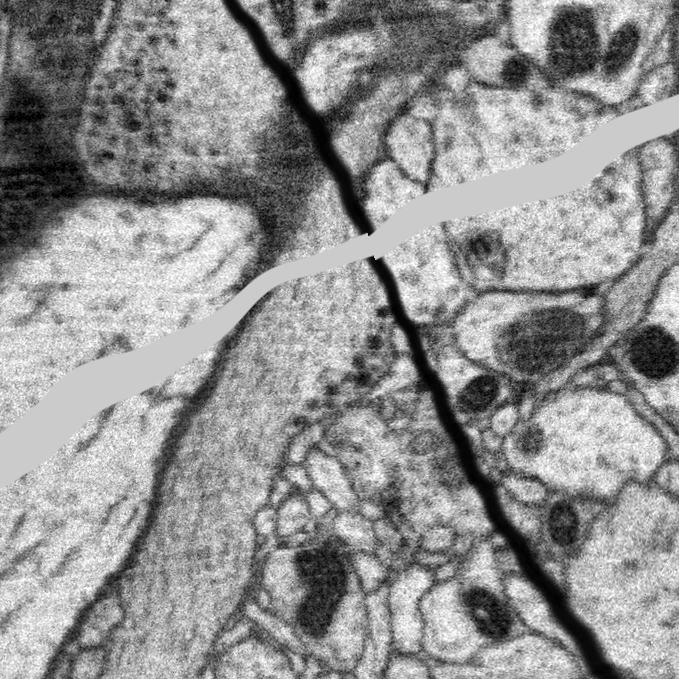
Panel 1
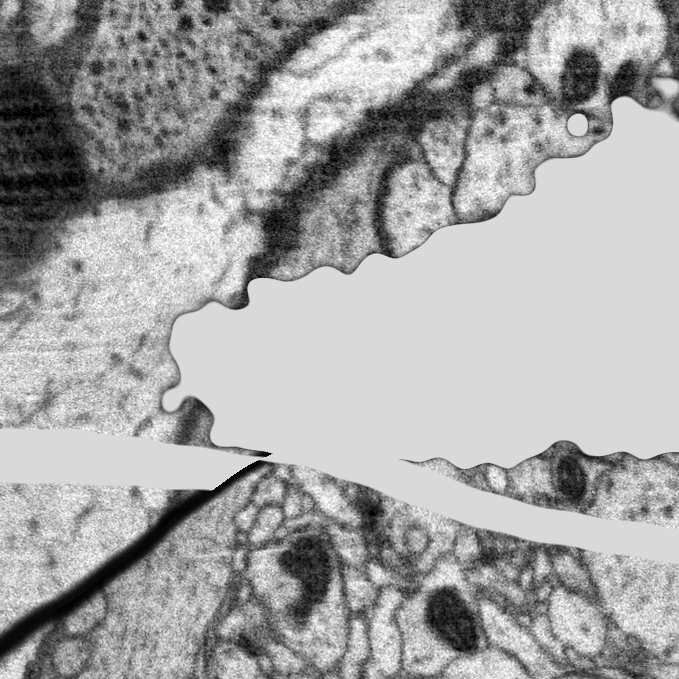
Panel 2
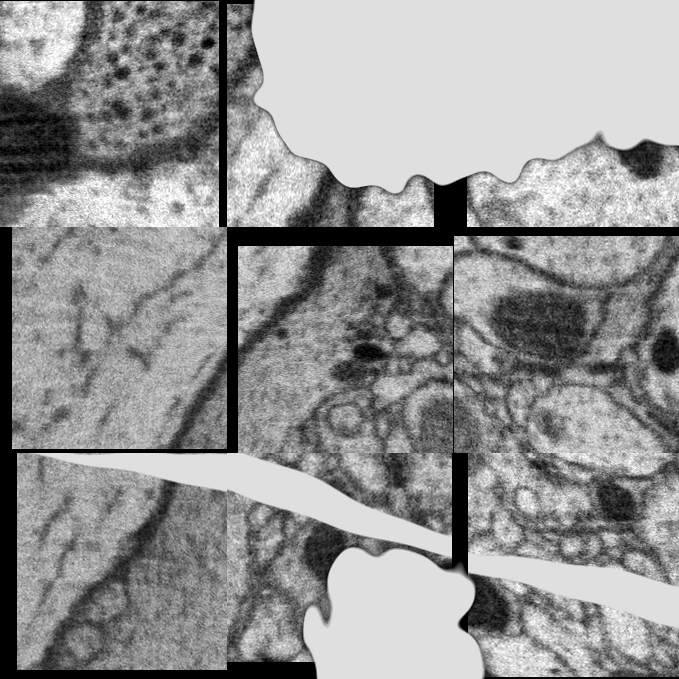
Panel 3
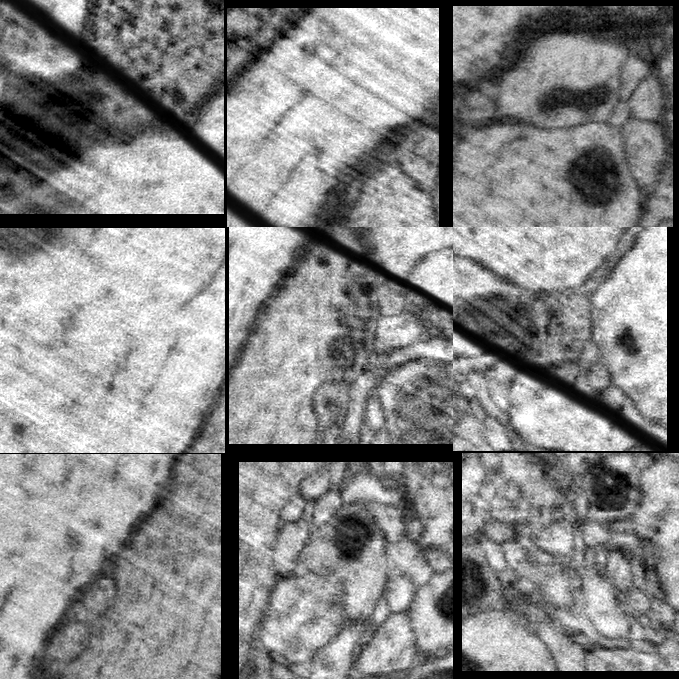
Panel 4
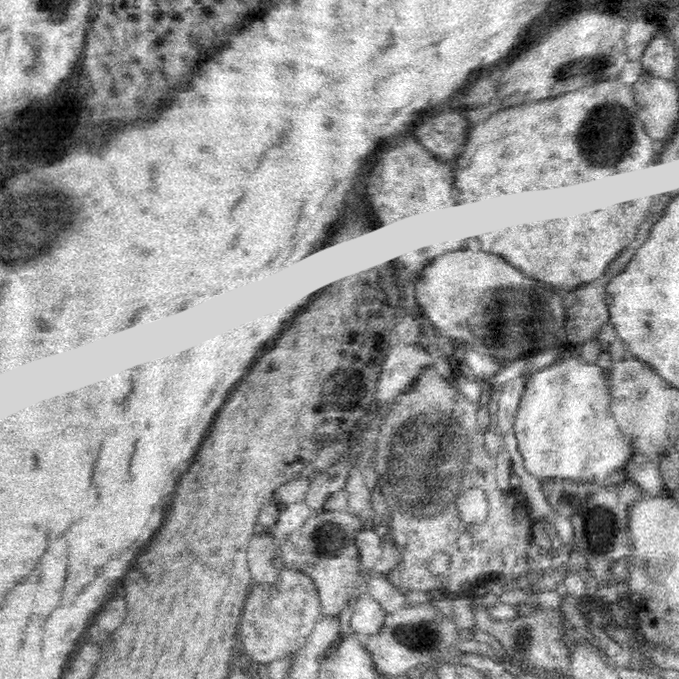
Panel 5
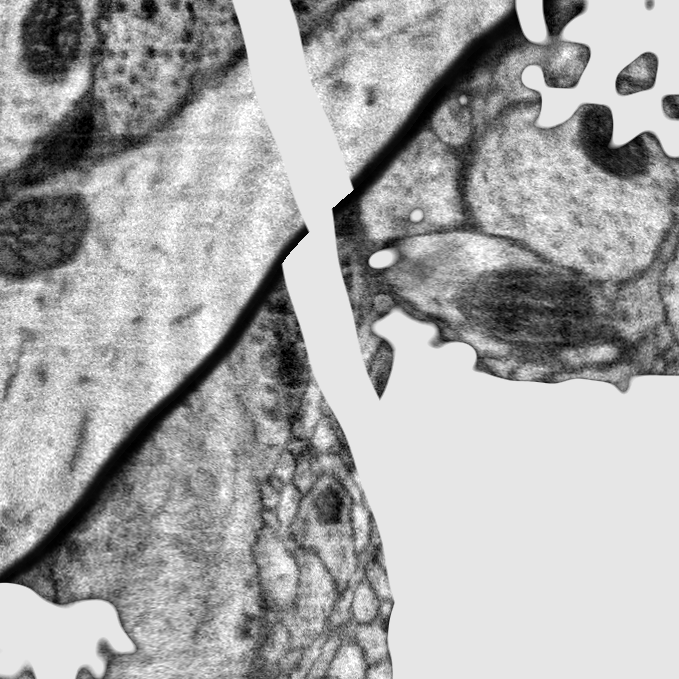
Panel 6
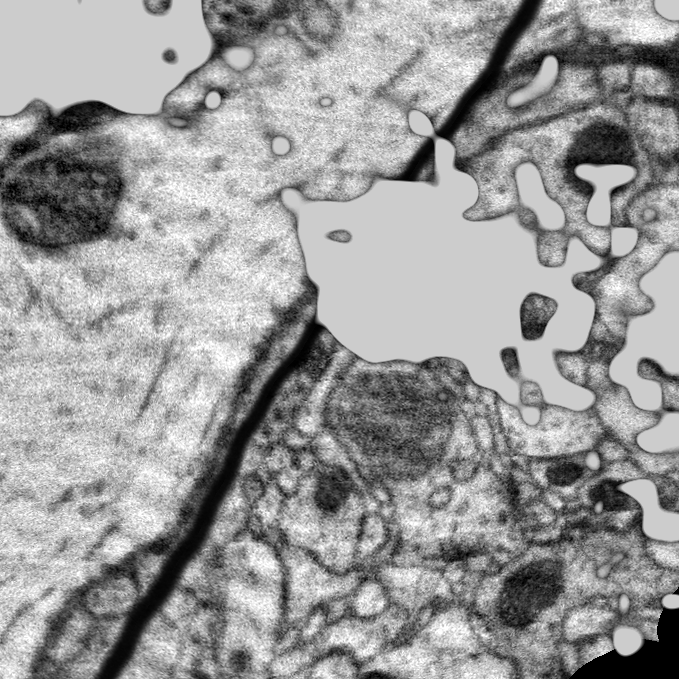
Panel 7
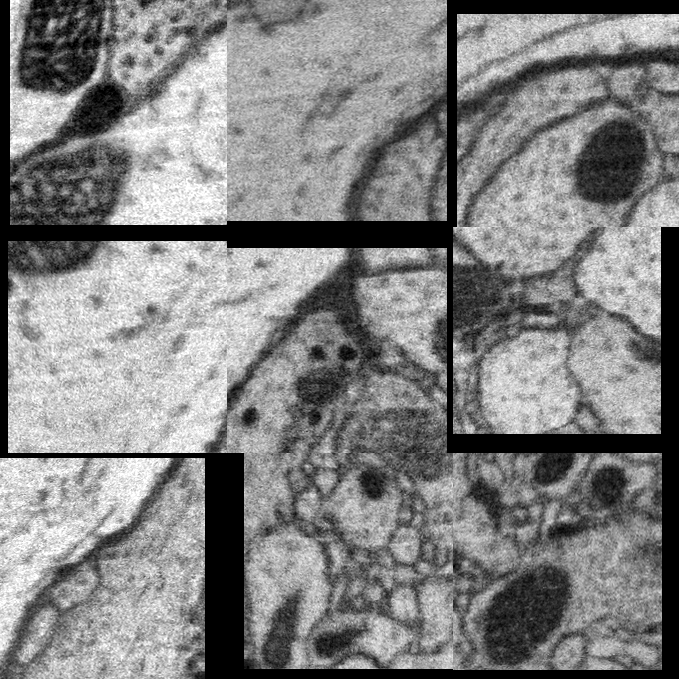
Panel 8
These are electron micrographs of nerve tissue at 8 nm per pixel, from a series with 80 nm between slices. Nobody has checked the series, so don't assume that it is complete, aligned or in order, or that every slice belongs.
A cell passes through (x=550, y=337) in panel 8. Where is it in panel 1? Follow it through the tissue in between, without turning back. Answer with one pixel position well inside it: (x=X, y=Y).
(x=577, y=436)

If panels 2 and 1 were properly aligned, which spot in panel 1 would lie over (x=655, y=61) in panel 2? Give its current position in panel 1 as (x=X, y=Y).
(x=648, y=39)

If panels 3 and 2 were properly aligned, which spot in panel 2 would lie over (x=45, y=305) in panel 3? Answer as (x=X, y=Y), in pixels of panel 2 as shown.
(x=37, y=338)

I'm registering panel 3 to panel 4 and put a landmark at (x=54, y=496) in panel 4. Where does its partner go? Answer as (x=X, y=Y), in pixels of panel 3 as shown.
(x=66, y=491)

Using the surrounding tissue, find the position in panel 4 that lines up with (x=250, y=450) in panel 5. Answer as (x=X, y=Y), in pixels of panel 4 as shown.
(x=266, y=419)

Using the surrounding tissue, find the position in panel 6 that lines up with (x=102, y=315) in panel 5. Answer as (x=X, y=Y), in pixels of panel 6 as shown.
(x=92, y=329)

